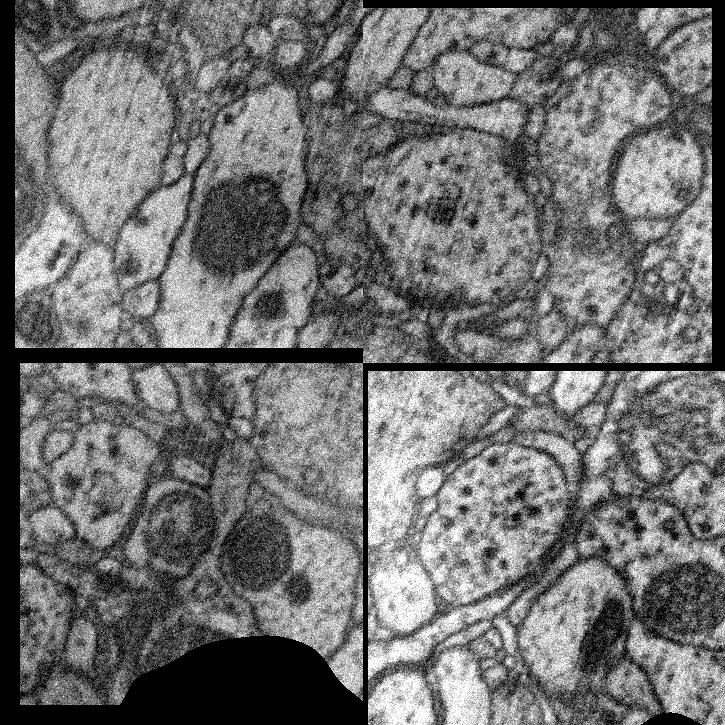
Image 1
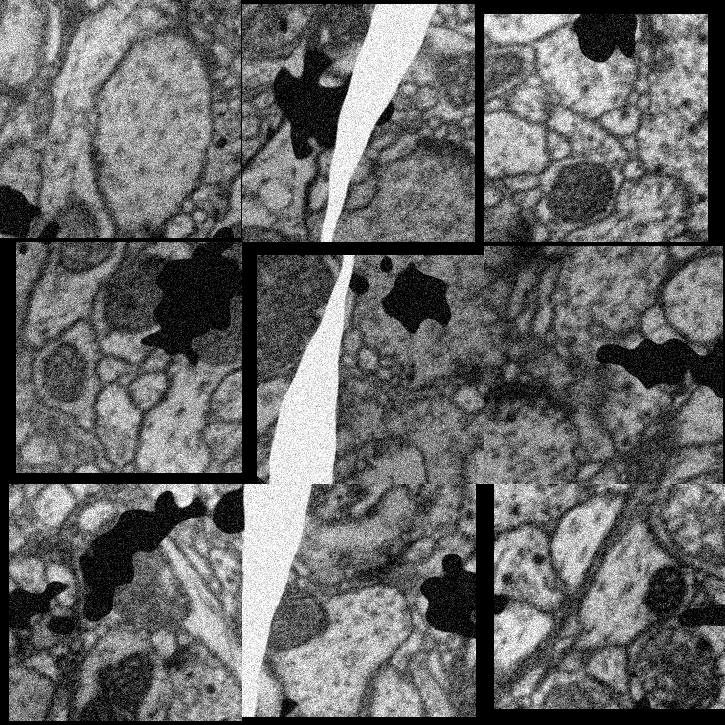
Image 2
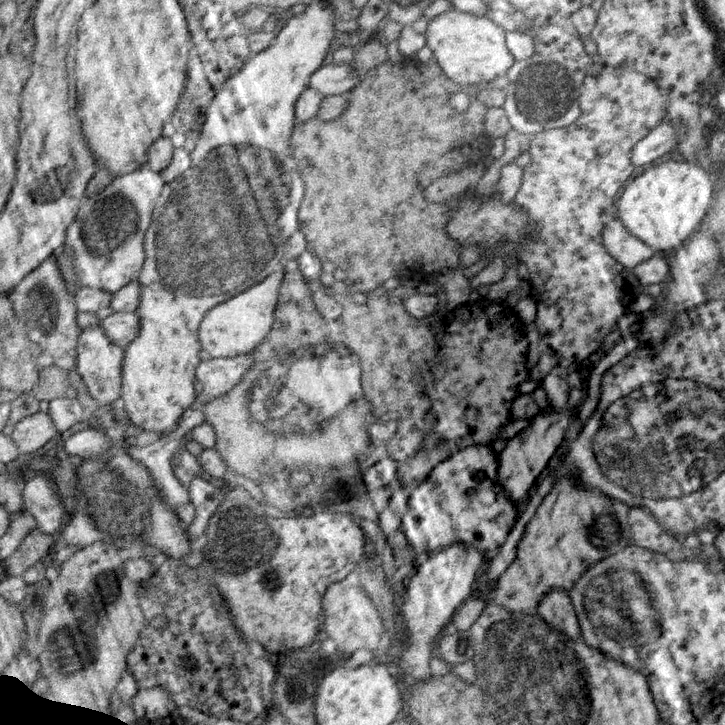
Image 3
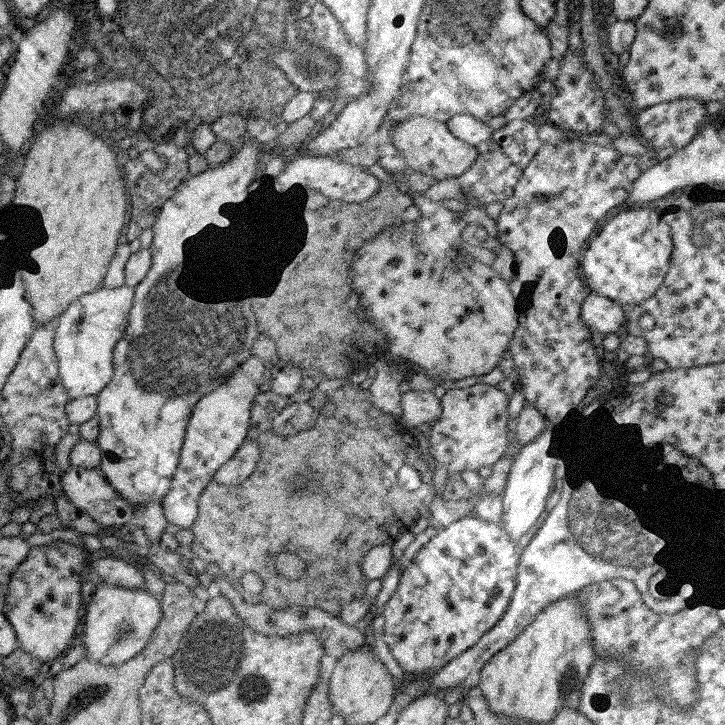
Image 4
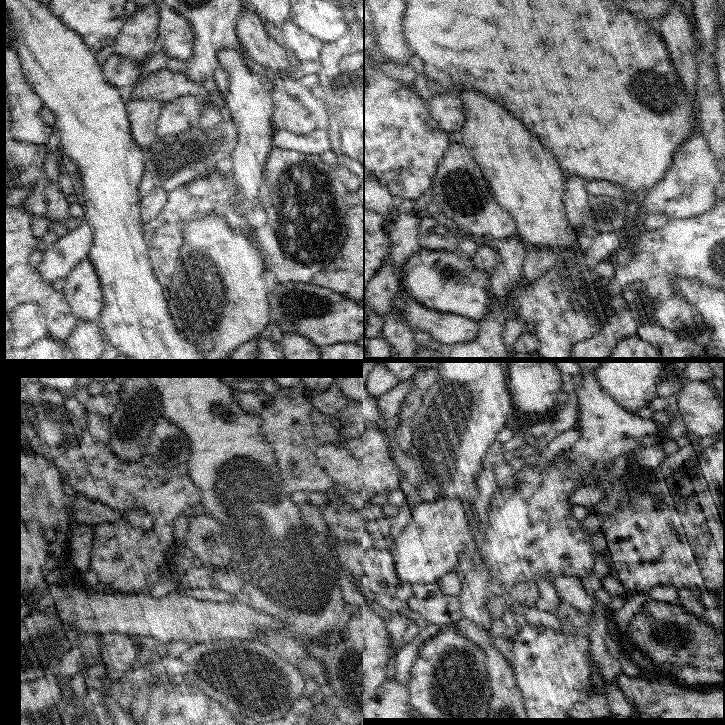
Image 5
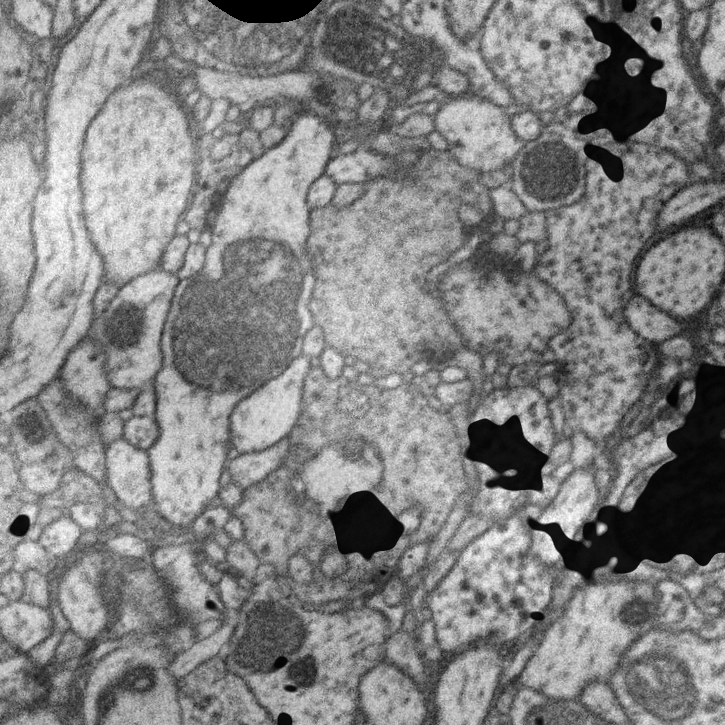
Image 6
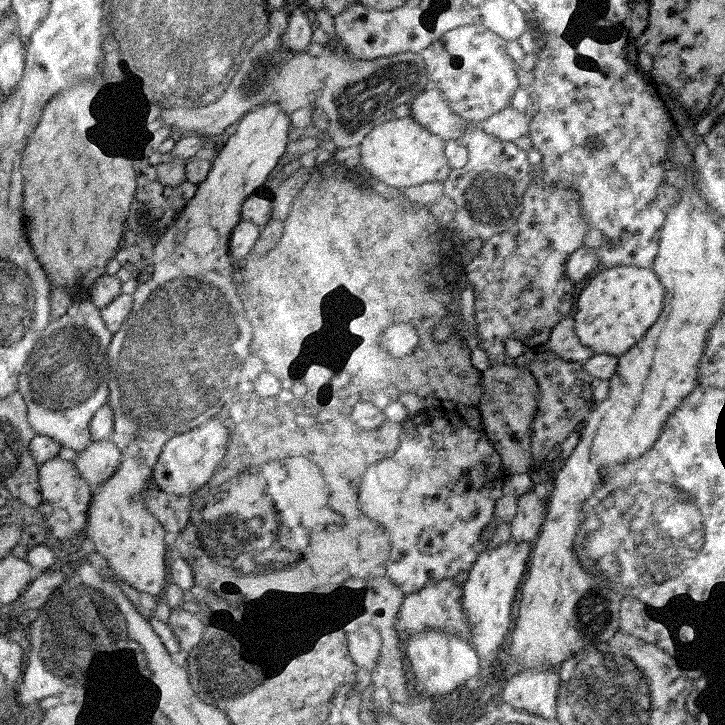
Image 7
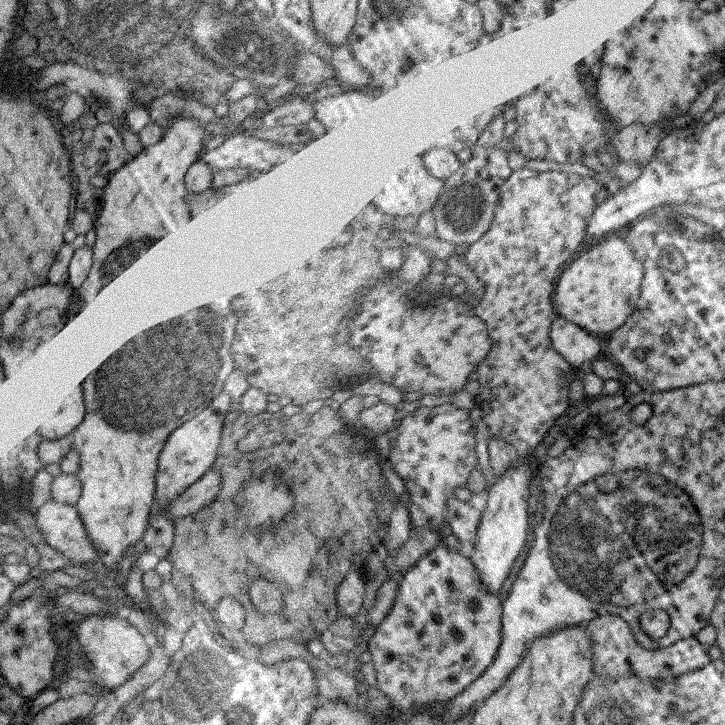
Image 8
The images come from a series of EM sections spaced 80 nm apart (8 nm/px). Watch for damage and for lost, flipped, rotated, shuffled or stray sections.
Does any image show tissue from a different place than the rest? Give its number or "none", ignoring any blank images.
5

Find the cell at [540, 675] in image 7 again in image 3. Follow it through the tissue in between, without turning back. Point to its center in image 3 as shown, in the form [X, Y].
[557, 609]

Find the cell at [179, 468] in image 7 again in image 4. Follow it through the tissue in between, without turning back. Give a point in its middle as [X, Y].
[222, 423]

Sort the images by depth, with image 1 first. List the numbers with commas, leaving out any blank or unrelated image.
1, 4, 8, 6, 3, 2, 7

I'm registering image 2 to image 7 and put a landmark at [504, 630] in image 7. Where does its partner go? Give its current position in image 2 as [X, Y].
[582, 591]

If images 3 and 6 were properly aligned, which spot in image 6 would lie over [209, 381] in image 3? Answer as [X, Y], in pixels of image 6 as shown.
[234, 477]

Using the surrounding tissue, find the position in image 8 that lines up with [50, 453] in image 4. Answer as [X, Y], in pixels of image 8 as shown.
[29, 493]

